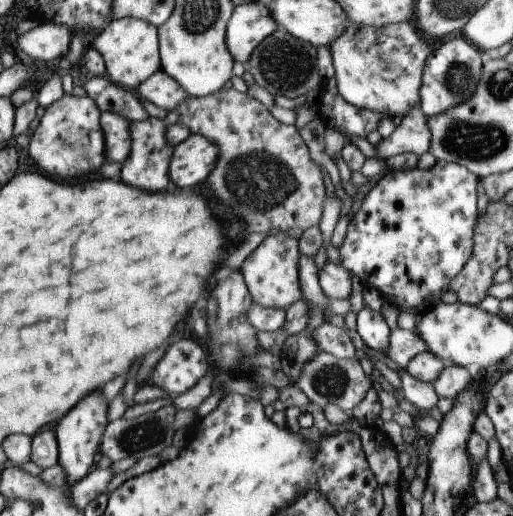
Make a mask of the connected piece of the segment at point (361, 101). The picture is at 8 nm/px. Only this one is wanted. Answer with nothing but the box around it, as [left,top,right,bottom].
[328,22,435,121]

